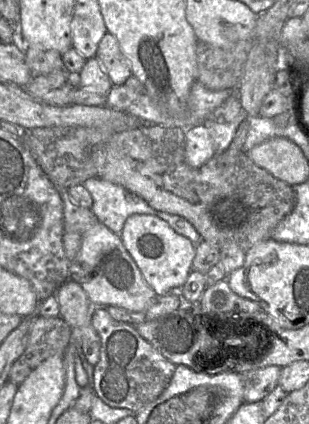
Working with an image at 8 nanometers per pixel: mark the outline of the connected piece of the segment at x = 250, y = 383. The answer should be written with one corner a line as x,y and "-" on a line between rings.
270,365
264,368
238,373
242,374
243,377
244,403
253,403
262,401
278,386
281,367

